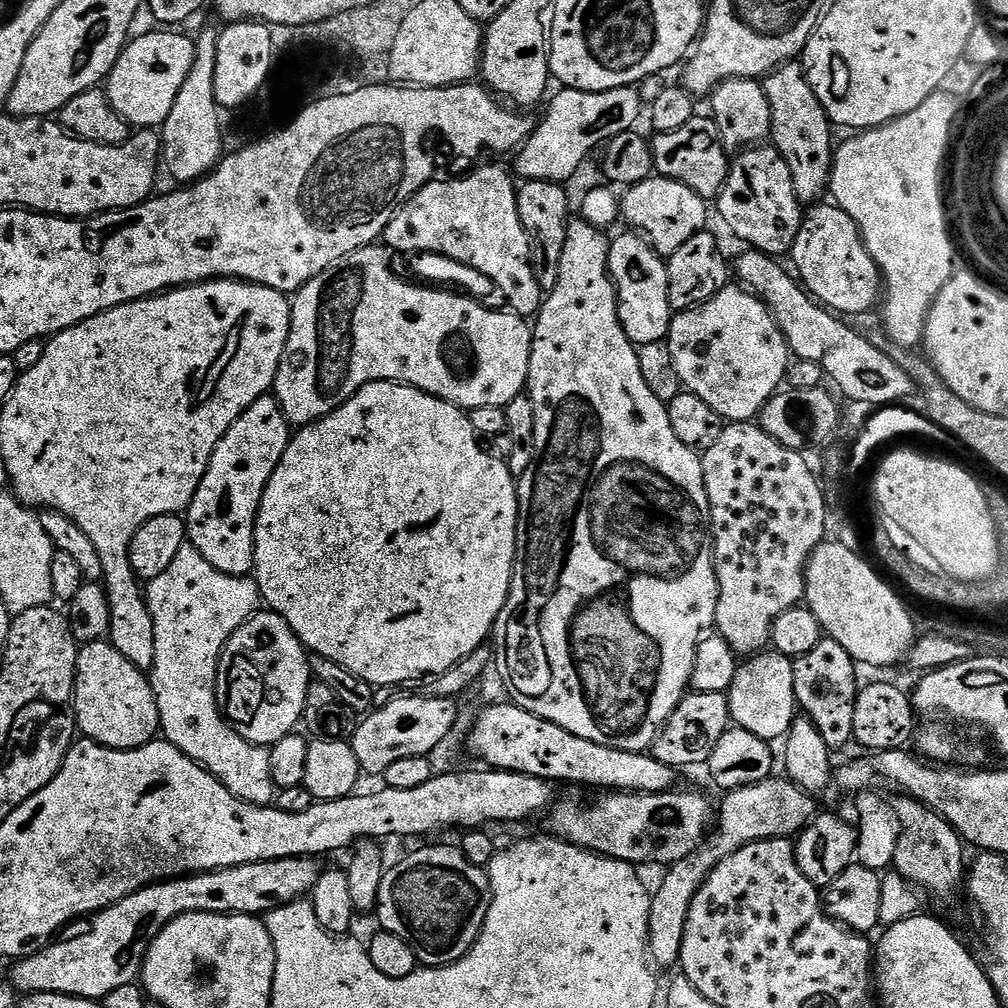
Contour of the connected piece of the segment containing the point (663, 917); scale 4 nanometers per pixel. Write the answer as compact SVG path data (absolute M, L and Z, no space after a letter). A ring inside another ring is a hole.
M769 778L754 786L733 788L720 804L720 817L715 817L714 827L705 839L686 858L674 862L667 869L664 881L652 892L648 950L661 969L679 965L680 951L684 941L686 922L690 906L706 878L730 854L742 850L742 846L759 840L779 840L792 838L803 832L806 825L817 815L818 807L811 795L787 778ZM716 824L716 829L715 828ZM661 964L661 965L660 965Z

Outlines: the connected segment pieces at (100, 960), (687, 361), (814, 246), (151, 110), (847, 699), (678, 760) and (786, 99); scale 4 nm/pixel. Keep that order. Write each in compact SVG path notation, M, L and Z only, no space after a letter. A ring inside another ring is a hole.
M291 856L285 860L271 860L270 862L254 862L253 864L243 864L242 866L234 866L233 868L219 868L217 872L198 872L195 874L185 874L179 878L165 880L163 882L153 882L146 888L140 888L139 891L119 900L117 904L105 910L105 912L97 912L91 917L92 929L84 932L81 936L76 936L73 940L64 940L61 944L57 942L49 943L40 952L35 952L33 956L26 956L22 960L15 961L11 966L10 983L17 993L31 994L34 992L57 992L58 994L66 994L67 996L77 996L78 998L90 998L91 1000L103 1001L105 996L114 994L114 990L120 989L127 984L135 984L141 979L144 971L144 960L148 957L148 947L156 941L156 936L162 934L162 930L166 930L168 924L174 922L176 918L187 912L209 912L210 914L222 914L223 916L254 916L263 917L265 914L278 910L287 904L293 904L296 900L305 899L311 893L312 889L320 883L322 879L322 871L320 872L321 861L311 856Z
M725 286L699 308L675 313L666 343L681 385L702 398L725 422L755 421L764 404L781 391L788 374L790 349L775 318L762 300L739 286Z
M817 203L803 213L798 238L794 238L790 253L791 267L803 287L823 307L845 317L860 316L870 311L875 304L877 307L881 299L880 268L868 252L854 218L836 207L835 203L824 203Z
M156 30L145 36L129 39L120 53L111 72L106 77L108 100L123 120L136 130L156 130L170 114L170 106L174 106L174 98L178 98L178 90L182 90L182 82L186 82L186 74L190 74L190 66L194 66L195 39L190 35L183 36L180 30Z
M821 638L818 646L810 650L810 654L802 654L792 661L794 676L794 694L799 711L814 722L818 734L826 741L826 746L833 750L844 748L853 743L854 734L854 702L858 691L856 684L856 661L846 654L838 642Z
M725 693L685 695L684 700L666 722L660 736L653 742L650 754L658 762L677 770L692 768L695 764L707 765L710 754L714 754L714 746L718 746L718 738L722 738L722 734L726 734L729 727L728 698Z
M800 62L781 64L763 77L764 93L770 102L772 119L771 147L782 154L786 166L790 166L790 178L794 178L794 194L801 205L812 206L829 191L832 179L832 131L834 125L828 119L822 102L814 94Z

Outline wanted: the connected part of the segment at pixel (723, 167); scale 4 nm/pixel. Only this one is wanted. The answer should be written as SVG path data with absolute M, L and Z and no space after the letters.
M698 114L678 130L653 135L650 143L652 162L659 175L690 186L703 200L712 202L719 197L728 177L730 156L720 140L718 126L707 115Z

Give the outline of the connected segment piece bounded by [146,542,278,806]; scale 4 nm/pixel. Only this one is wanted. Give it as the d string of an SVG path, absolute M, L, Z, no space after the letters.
M185 543L174 562L158 578L147 581L146 599L148 609L154 618L154 656L150 669L152 693L160 715L160 732L163 739L173 744L182 754L186 754L196 764L216 777L218 782L230 790L245 804L268 806L273 803L278 789L270 778L270 751L267 747L251 744L238 734L228 723L220 704L216 701L216 672L220 669L220 656L224 652L228 639L256 615L262 604L260 587L255 579L246 576L222 574L191 544Z

